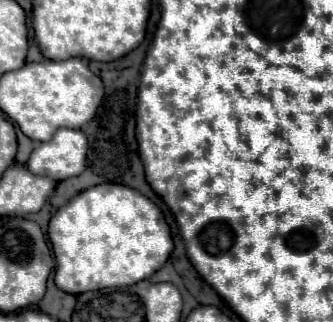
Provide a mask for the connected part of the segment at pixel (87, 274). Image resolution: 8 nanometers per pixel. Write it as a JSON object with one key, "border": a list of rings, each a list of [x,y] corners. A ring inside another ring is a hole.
{"border":[[[102,183],[78,193],[48,223],[58,289],[80,295],[94,289],[126,287],[154,275],[172,253],[172,237],[162,211],[140,191]]]}

